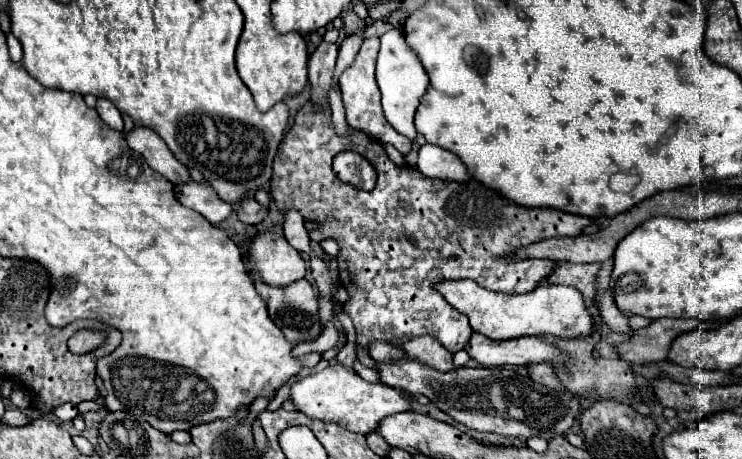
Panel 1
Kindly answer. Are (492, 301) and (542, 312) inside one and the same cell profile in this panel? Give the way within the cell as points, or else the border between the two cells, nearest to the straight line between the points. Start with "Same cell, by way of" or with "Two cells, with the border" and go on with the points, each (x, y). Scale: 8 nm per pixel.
Same cell, by way of (517, 311)

